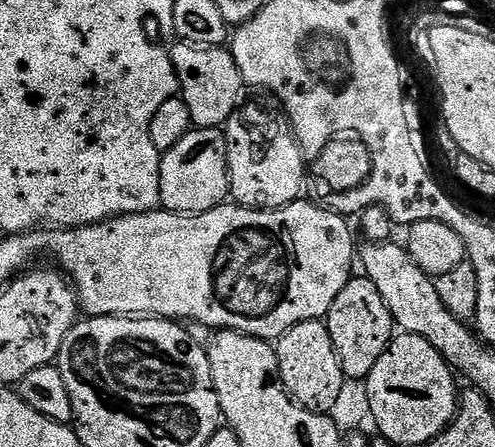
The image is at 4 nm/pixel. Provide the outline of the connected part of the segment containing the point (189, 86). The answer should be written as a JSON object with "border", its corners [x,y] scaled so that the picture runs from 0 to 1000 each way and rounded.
{"border":[[[354,94],[354,105],[341,107],[343,132],[352,141],[352,161],[360,174],[360,201],[364,219],[372,226],[372,235],[380,235],[380,253],[384,255],[384,273],[394,286],[402,284],[436,284],[455,286],[461,268],[469,262],[469,253],[481,246],[489,204],[493,206],[493,188],[489,183],[489,166],[477,145],[477,136],[469,128],[469,119],[455,105],[394,105],[390,96]]]}

